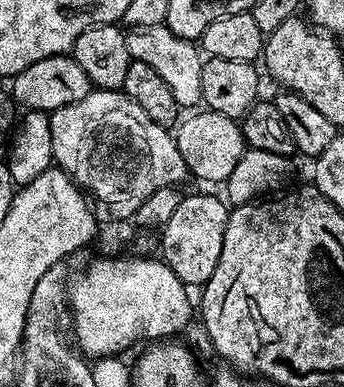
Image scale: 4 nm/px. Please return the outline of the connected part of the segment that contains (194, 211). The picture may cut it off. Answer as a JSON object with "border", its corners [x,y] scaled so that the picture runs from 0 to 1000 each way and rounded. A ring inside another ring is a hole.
{"border":[[[541,506],[509,535],[491,540],[497,563],[465,589],[471,605],[468,669],[544,739],[593,739],[640,677],[640,646],[651,646],[651,594],[672,540],[660,519],[622,506]]]}

